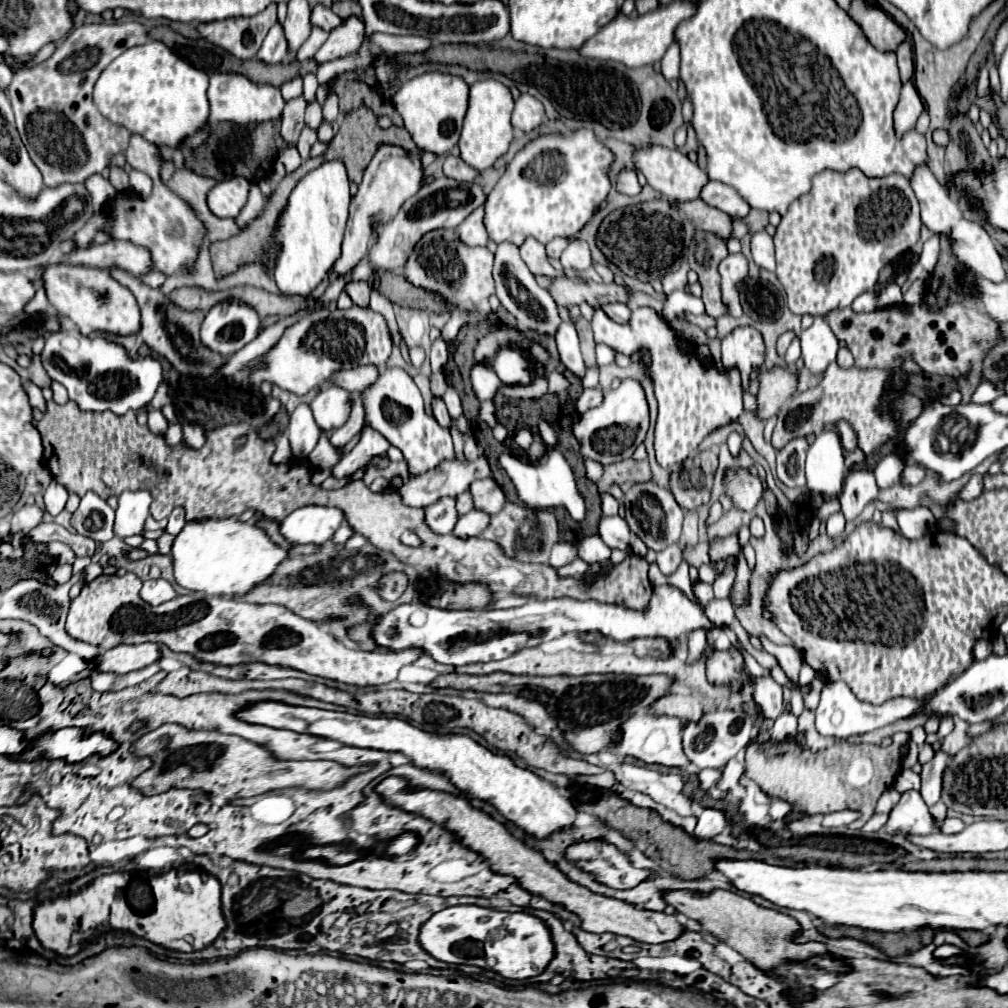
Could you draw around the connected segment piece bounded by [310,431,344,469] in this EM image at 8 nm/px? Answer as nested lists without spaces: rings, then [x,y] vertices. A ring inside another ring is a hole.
[[[322,431],[322,437],[320,437],[320,443],[314,447],[314,451],[310,453],[310,463],[316,467],[316,469],[332,469],[340,459],[342,459],[342,449],[334,447],[330,441],[328,441],[328,435],[326,431]]]

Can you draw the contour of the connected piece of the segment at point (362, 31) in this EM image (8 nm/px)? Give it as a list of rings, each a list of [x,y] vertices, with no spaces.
[[[356,15],[346,17],[342,21],[342,25],[338,25],[336,29],[330,31],[328,41],[316,51],[314,61],[318,65],[322,65],[326,61],[332,61],[332,59],[338,59],[338,57],[346,57],[346,55],[358,51],[358,47],[364,41],[364,35],[366,35],[366,27],[364,27],[362,19],[356,17]]]

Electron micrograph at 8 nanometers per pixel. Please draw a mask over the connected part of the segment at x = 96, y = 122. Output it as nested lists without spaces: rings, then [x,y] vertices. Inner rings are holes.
[[[88,23],[82,27],[76,27],[70,31],[70,35],[58,45],[58,49],[48,57],[46,61],[30,67],[20,69],[14,73],[14,79],[8,87],[8,97],[12,101],[12,109],[16,115],[16,127],[22,137],[24,147],[30,153],[30,159],[40,169],[44,177],[44,185],[64,185],[64,183],[84,183],[90,175],[102,173],[106,167],[110,167],[110,161],[116,153],[124,153],[128,147],[130,131],[122,129],[122,125],[114,125],[112,121],[106,121],[102,113],[98,113],[98,107],[94,105],[92,91],[94,81],[102,75],[102,69],[114,61],[114,57],[122,55],[126,49],[134,45],[144,45],[150,41],[150,29],[142,23]]]

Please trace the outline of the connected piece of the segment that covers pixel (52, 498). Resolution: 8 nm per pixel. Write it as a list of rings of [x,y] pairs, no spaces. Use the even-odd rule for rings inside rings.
[[[52,481],[46,491],[44,491],[44,503],[46,503],[46,511],[50,515],[58,515],[64,511],[66,501],[68,501],[68,489],[64,485],[58,485],[56,481]]]

